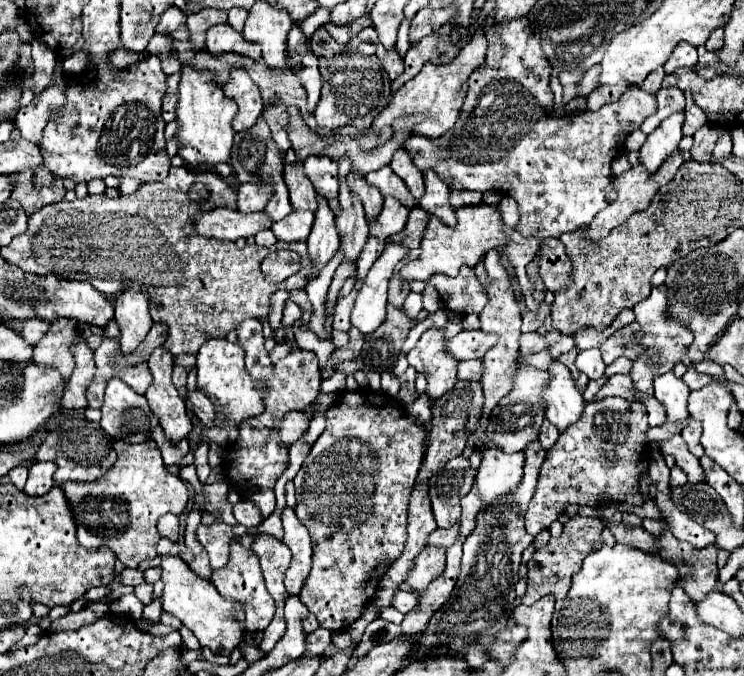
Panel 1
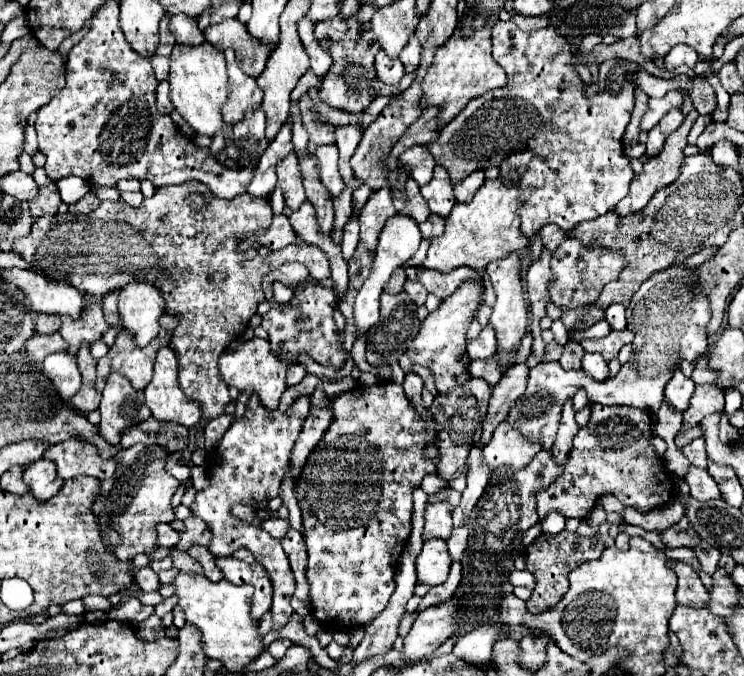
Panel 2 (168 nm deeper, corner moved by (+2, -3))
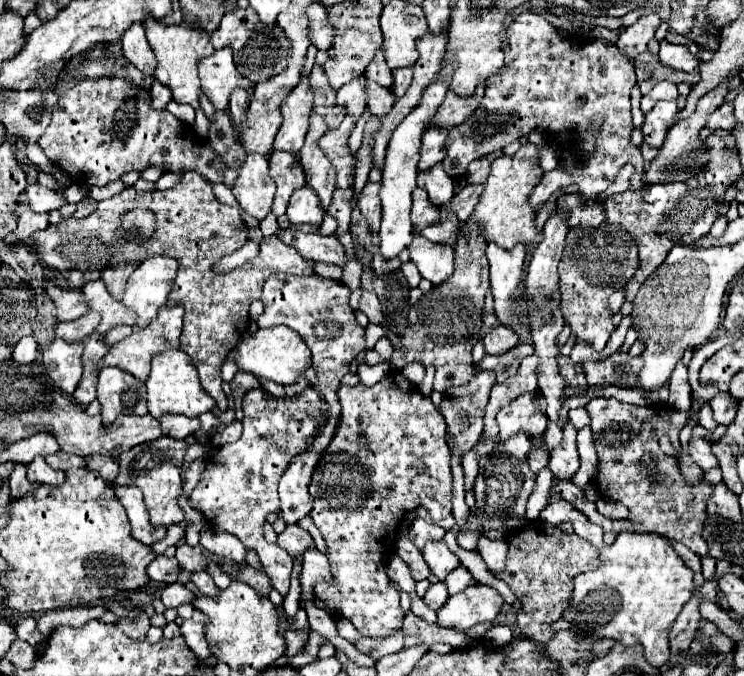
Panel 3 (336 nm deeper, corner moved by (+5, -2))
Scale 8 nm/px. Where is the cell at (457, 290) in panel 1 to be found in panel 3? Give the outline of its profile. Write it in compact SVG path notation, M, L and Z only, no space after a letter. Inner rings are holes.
M419 233L413 235L413 243L409 245L411 261L415 261L423 279L433 285L443 283L453 273L453 247L443 243L431 243Z

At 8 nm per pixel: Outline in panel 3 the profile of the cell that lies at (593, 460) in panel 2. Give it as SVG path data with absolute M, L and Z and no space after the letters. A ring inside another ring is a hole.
M593 399L587 405L587 411L591 415L591 429L595 447L599 453L599 465L597 465L597 487L599 493L605 499L613 499L623 503L629 509L629 521L633 523L633 529L637 533L659 533L663 537L675 539L683 545L687 545L693 553L705 557L709 555L709 545L703 541L703 523L707 519L707 499L713 493L713 483L701 479L697 485L689 485L685 477L679 471L679 459L667 457L659 447L659 437L669 435L673 425L673 431L683 429L689 415L677 411L677 421L669 419L665 421L661 417L661 411L653 407L637 407L629 403L621 403L617 399ZM645 449L653 453L657 461L657 471L663 473L657 477L655 483L645 479L639 473L639 459L643 457Z

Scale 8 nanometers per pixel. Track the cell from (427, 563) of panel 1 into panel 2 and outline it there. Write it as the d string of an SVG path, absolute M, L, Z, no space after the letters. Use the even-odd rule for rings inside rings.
M432 538L424 542L422 552L418 554L416 568L418 568L418 582L428 586L438 586L446 580L450 572L452 558L446 552L446 542Z

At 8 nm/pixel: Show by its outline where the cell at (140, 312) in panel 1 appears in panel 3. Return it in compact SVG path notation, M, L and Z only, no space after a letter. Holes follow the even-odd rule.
M149 257L129 277L125 287L123 303L135 309L139 327L147 327L155 317L157 309L167 303L171 283L177 275L177 259L173 257Z

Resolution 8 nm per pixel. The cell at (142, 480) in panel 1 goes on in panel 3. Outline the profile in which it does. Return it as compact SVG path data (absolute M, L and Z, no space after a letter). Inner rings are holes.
M161 437L151 443L141 443L139 447L133 447L131 451L125 451L119 455L121 471L115 479L117 485L137 485L143 491L143 499L147 505L147 511L151 515L153 527L169 527L173 523L181 523L185 519L185 513L179 505L179 497L183 493L183 479L179 471L181 457L185 457L187 443L171 437Z

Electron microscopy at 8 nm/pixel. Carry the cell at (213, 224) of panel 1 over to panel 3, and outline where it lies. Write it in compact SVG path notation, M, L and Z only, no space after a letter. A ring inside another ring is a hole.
M281 229L279 239L283 239L283 243L295 247L305 259L333 263L333 265L339 265L339 267L345 267L345 263L347 263L345 247L333 235L323 237L323 235L317 235L317 233Z

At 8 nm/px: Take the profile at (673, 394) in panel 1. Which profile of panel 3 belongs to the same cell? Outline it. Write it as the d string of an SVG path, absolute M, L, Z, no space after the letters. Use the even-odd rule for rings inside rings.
M679 361L669 379L669 405L677 411L691 409L691 385L687 377L687 367Z

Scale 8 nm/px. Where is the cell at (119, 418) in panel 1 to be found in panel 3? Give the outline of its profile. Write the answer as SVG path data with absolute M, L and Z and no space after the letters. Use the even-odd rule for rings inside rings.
M103 367L99 373L97 399L101 403L103 425L111 425L117 415L145 415L147 395L145 383L119 367Z

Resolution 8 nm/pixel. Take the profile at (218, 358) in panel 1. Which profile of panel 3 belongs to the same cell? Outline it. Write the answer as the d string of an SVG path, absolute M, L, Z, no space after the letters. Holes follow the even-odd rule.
M285 325L259 329L255 335L249 337L249 341L241 341L237 351L241 353L241 359L237 361L237 367L241 371L253 373L257 377L267 377L279 385L297 383L299 375L303 375L307 367L311 367L311 351L307 349L303 337Z

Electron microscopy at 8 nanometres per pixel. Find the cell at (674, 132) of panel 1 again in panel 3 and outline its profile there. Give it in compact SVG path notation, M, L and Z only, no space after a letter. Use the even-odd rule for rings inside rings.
M659 101L647 115L641 125L643 141L655 149L663 145L663 139L667 135L667 123L675 119L679 113L677 105L673 101Z

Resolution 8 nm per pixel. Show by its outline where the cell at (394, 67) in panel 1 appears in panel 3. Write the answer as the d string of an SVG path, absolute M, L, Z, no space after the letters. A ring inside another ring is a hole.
M377 51L375 53L373 61L367 65L365 77L369 81L375 81L377 85L381 85L385 89L391 89L391 85L393 85L393 73L391 73L391 69L387 67L387 63L383 59L383 51Z

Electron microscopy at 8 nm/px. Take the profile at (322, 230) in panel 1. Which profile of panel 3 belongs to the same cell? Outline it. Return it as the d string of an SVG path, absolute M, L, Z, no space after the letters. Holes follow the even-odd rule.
M311 113L311 123L309 131L305 137L305 145L299 153L301 165L307 171L307 185L315 189L315 193L321 199L321 207L327 209L331 203L331 195L337 189L335 187L335 167L331 161L325 157L323 149L319 147L319 139L327 133L327 125L319 113Z

